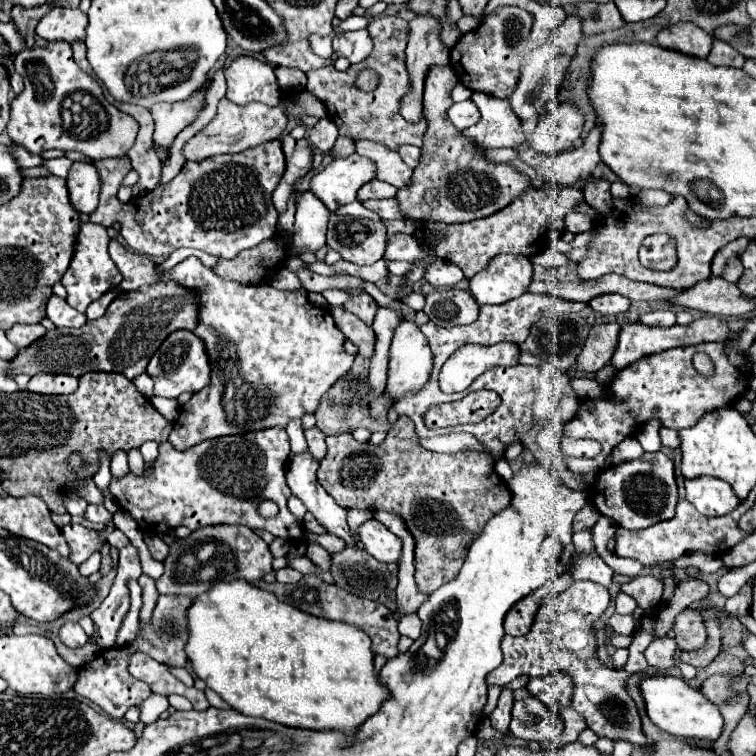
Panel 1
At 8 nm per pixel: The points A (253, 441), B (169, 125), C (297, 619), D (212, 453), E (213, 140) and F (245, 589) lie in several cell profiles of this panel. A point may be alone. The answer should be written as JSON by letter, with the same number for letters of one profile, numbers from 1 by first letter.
{"A":1,"B":2,"C":3,"D":1,"E":4,"F":3}

